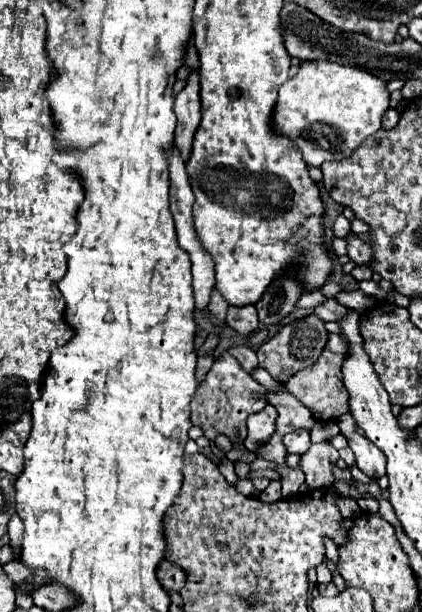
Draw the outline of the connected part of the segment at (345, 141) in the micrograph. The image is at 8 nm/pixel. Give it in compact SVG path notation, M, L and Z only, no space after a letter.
M312 60L304 62L294 78L280 86L280 98L274 106L270 130L280 138L290 140L296 150L302 154L304 162L310 166L322 166L326 160L338 160L350 156L358 144L362 144L370 134L378 132L382 114L388 110L390 94L386 90L386 82L374 78L370 72L354 70L352 66L342 66L326 60Z

